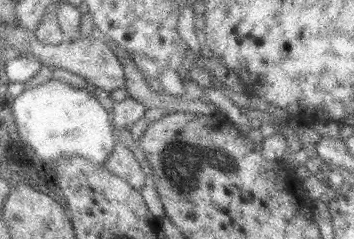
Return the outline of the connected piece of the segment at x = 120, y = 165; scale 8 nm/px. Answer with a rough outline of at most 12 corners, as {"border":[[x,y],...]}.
{"border":[[119,142],[106,166],[138,190],[150,177],[130,145]]}

